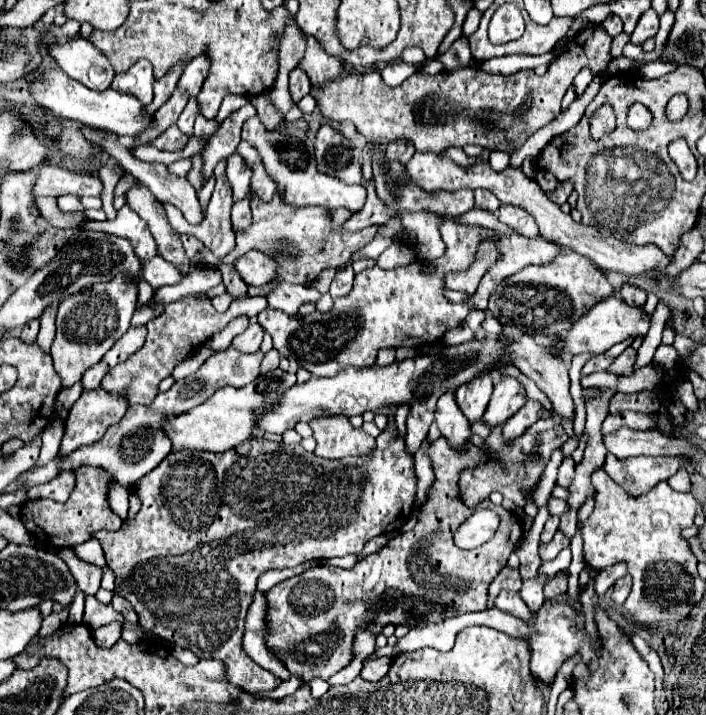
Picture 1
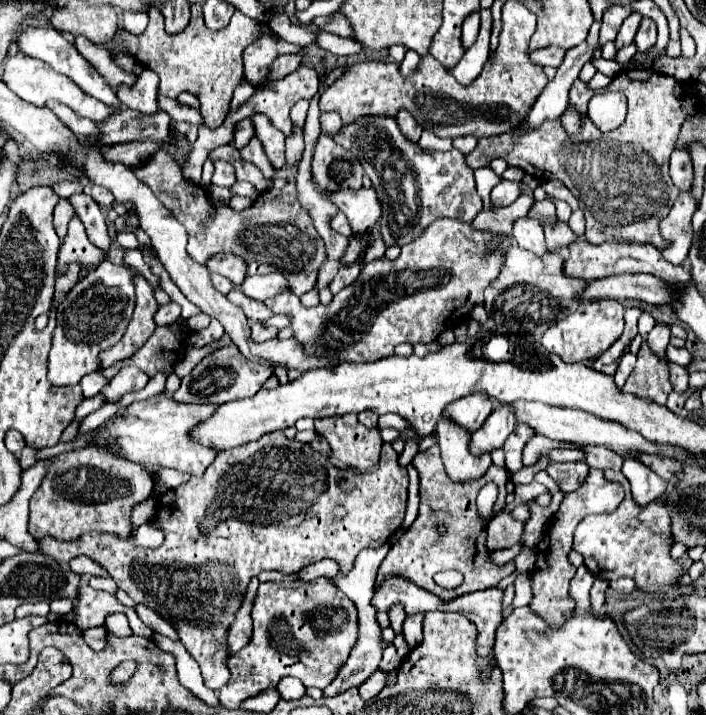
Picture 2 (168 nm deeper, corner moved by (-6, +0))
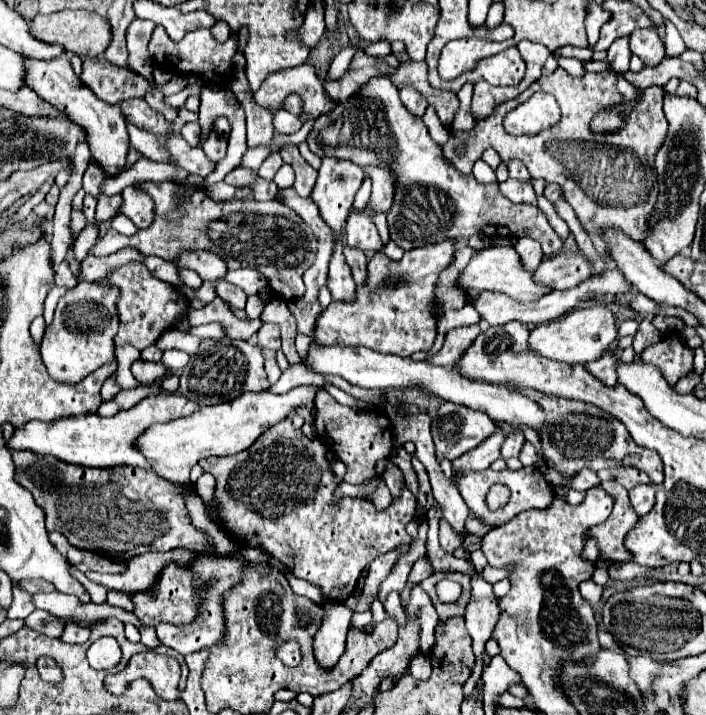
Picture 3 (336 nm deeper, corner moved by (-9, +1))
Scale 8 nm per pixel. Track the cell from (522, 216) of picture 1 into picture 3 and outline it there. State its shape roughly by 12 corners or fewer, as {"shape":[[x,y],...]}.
{"shape":[[518,239],[514,249],[526,271],[542,263],[542,249],[534,239]]}

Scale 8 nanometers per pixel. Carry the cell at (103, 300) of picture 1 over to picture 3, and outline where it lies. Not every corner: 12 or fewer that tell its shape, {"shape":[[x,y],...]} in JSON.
{"shape":[[78,283],[40,343],[52,379],[114,359],[118,291]]}

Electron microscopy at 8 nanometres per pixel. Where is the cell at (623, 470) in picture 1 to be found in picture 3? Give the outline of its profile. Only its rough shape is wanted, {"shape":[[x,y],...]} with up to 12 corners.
{"shape":[[638,485],[628,491],[636,515],[654,507],[654,485]]}

